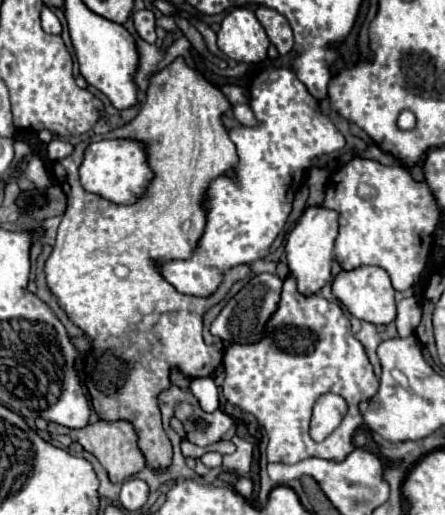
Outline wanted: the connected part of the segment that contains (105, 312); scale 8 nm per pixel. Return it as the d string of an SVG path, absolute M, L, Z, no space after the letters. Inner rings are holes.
M178 57L162 71L154 73L146 91L146 101L142 103L138 115L128 125L122 125L105 136L105 139L134 137L150 145L150 165L156 177L138 203L130 207L114 205L82 189L78 168L90 139L77 144L71 155L54 165L54 175L68 197L68 209L58 227L54 251L46 261L46 281L60 307L86 335L92 337L92 351L86 357L86 387L96 413L100 419L130 421L138 433L138 445L146 457L146 465L152 469L166 469L172 463L172 445L164 433L158 413L158 393L170 385L168 369L178 367L188 377L208 377L222 363L223 342L221 346L206 345L202 339L204 315L226 297L238 279L248 277L252 271L250 265L236 265L228 269L220 287L208 297L194 297L176 291L158 271L160 265L176 259L190 259L196 251L206 227L206 199L210 185L218 177L230 177L236 181L238 155L222 121L228 109L232 109L232 105L224 93L208 83L198 71L188 67L182 57Z

